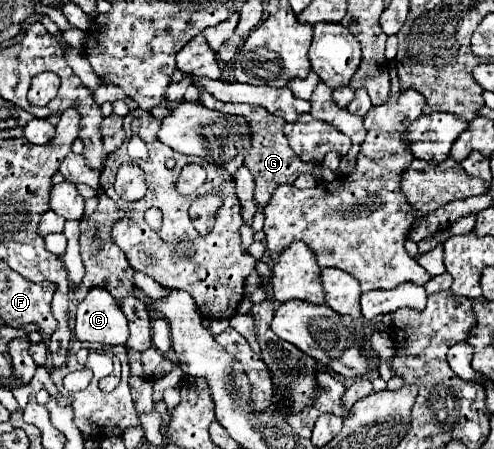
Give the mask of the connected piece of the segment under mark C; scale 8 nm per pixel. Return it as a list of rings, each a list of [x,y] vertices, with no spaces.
[[[95,287],[77,307],[75,335],[79,341],[97,341],[101,345],[125,345],[129,339],[129,327],[117,301]]]

